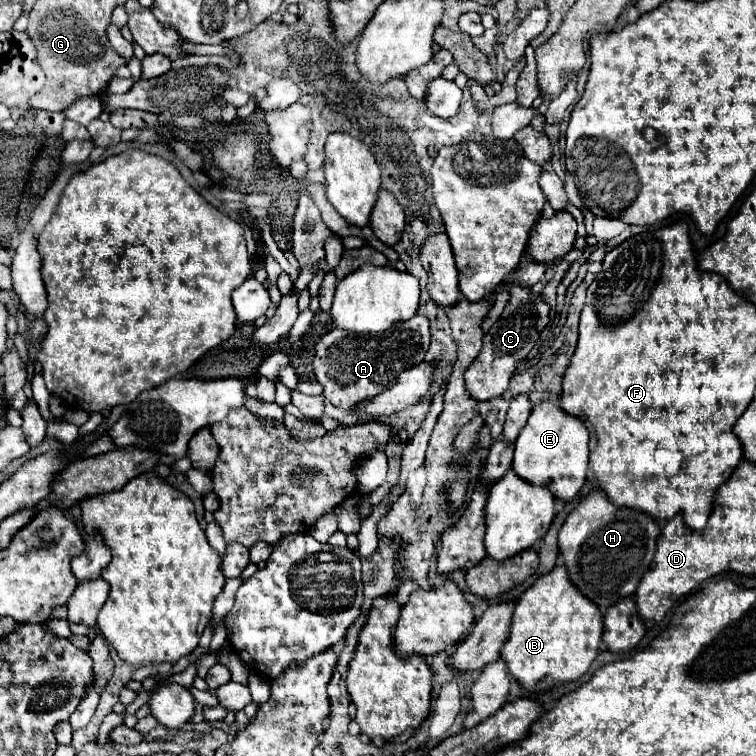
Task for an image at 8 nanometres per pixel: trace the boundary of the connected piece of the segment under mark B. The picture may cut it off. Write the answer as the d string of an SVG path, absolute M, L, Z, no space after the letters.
M558 566L550 574L540 576L516 602L510 634L506 644L500 650L500 658L506 662L506 668L522 686L522 690L540 694L558 686L560 682L574 682L582 674L588 672L592 660L596 658L602 642L602 614L586 596L578 592L578 588L568 580L566 568Z

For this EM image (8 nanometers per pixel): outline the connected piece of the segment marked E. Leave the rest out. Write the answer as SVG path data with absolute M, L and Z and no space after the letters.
M554 402L534 404L526 426L516 440L512 470L518 478L534 486L546 486L554 498L572 502L584 486L588 472L588 430Z

